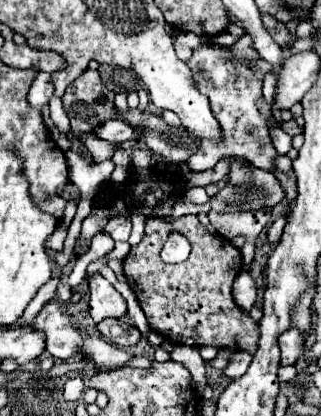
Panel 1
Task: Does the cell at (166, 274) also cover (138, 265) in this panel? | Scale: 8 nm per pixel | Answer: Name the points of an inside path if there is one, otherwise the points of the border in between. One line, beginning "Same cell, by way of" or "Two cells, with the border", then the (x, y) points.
Same cell, by way of (152, 266)

